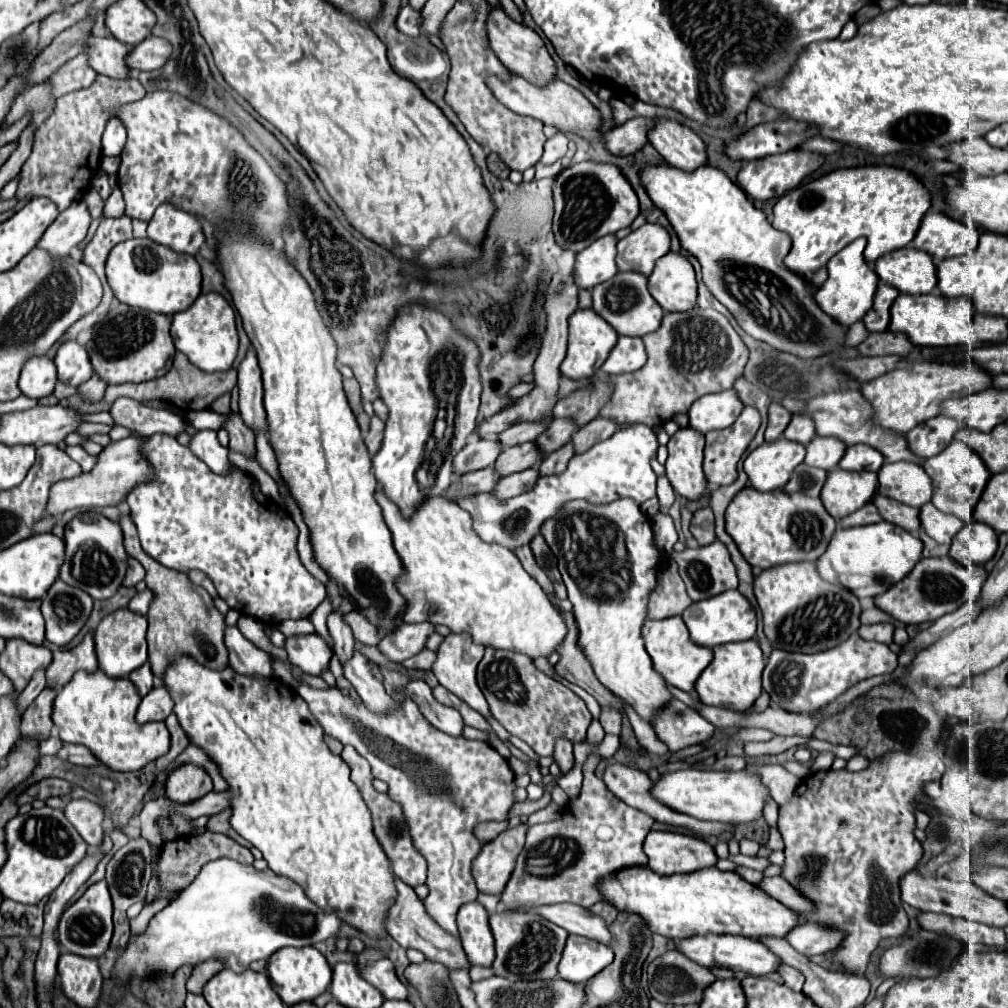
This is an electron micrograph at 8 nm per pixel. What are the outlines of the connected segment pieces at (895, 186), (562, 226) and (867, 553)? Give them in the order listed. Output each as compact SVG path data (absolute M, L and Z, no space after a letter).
M860 166L860 168L840 168L834 170L818 180L812 180L804 186L794 188L792 192L784 194L776 204L774 204L774 218L772 226L776 230L782 230L790 234L792 238L792 250L786 256L784 264L800 274L800 276L812 276L818 268L826 266L826 262L840 252L848 242L864 236L868 240L866 244L866 262L874 264L882 254L898 250L908 246L922 222L922 216L930 208L930 192L928 188L908 170L894 168L894 166Z
M578 162L562 170L554 182L554 234L562 248L582 252L594 240L614 234L638 216L638 196L622 170L614 164Z
M878 522L856 528L838 528L826 552L816 560L816 570L826 582L844 586L856 594L856 598L874 598L908 576L920 558L922 542L916 536L890 522Z

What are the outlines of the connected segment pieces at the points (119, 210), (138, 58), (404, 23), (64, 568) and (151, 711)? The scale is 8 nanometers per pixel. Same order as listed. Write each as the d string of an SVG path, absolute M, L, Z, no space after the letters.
M118 188L112 190L110 198L106 200L106 206L104 206L104 216L122 216L124 214L124 200L122 200L122 194Z
M148 36L128 54L128 66L132 70L160 70L160 66L164 66L164 62L168 62L170 56L172 46L168 46L168 40Z
M404 6L398 14L398 20L396 20L396 26L400 32L408 34L408 36L418 36L420 34L420 24L422 24L422 18L420 18L420 12L418 10L412 10L412 6Z
M94 510L80 512L66 524L64 544L66 544L66 552L64 552L64 562L60 566L60 578L70 586L88 592L94 600L106 600L114 596L124 580L128 566L126 564L128 554L122 544L120 524L108 520L106 516Z
M164 686L152 688L140 702L138 712L136 712L136 722L156 722L156 720L166 720L174 708L174 702Z

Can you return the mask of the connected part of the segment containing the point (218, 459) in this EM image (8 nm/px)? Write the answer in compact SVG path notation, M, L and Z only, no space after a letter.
M200 430L196 436L192 436L190 450L208 464L208 468L216 474L230 474L234 470L234 464L228 458L228 448L224 448L216 432L212 430Z

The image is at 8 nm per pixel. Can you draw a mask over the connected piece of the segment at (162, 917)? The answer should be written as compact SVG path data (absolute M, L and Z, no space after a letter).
M218 858L202 866L200 874L194 878L194 882L184 888L164 910L156 912L146 930L140 934L134 934L130 942L126 944L126 950L118 956L114 970L112 970L112 980L114 988L110 992L110 1004L116 1004L122 1000L124 992L120 984L130 986L132 978L150 978L154 976L168 976L174 974L180 966L196 966L200 962L206 962L210 958L216 958L224 962L226 968L234 972L244 972L248 970L250 962L254 960L268 960L276 950L294 946L294 948L304 948L312 946L316 942L322 942L326 938L332 938L338 934L340 928L340 918L336 914L326 914L322 912L314 902L308 900L304 890L292 882L286 876L278 876L272 870L256 870L254 866L244 866L238 862L232 862L228 858Z

